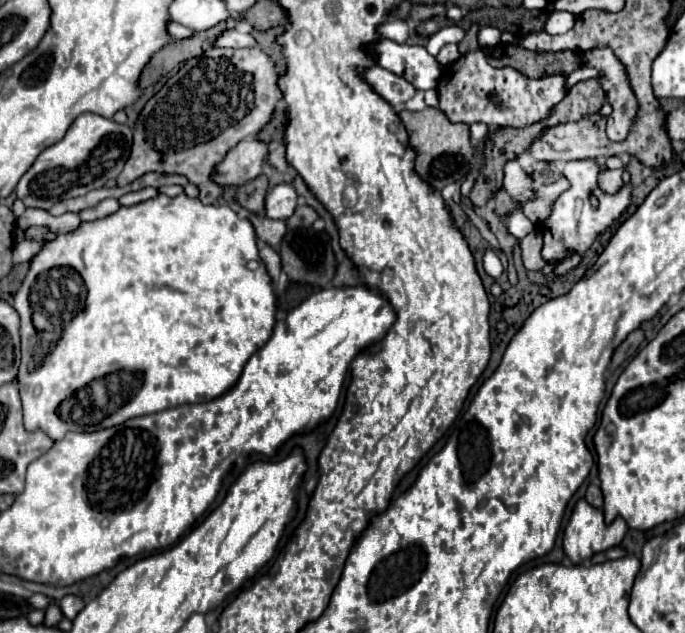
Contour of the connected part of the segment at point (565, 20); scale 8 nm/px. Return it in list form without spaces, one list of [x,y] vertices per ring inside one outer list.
[[[553,12],[545,24],[545,32],[549,34],[563,34],[571,30],[575,24],[575,16],[569,12]]]

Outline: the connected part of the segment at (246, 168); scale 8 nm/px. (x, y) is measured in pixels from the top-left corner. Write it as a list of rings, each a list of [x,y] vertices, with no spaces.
[[[257,138],[241,140],[227,156],[215,166],[211,180],[219,186],[241,186],[261,174],[267,146]]]

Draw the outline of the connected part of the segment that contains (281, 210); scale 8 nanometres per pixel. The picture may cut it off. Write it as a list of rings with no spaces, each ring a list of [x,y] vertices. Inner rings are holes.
[[[277,184],[267,192],[265,214],[273,220],[287,220],[297,206],[297,192],[291,184]]]

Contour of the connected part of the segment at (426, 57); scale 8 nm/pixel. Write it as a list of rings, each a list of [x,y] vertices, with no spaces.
[[[381,40],[373,46],[377,52],[377,64],[393,74],[409,80],[417,90],[437,88],[441,68],[435,56],[431,56],[425,46],[397,44],[393,40]]]

